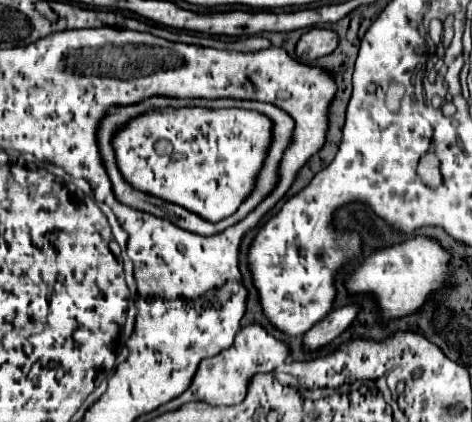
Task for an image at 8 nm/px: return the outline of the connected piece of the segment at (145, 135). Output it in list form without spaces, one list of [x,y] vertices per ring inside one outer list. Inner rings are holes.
[[[163,109],[163,113],[147,113],[147,117],[131,121],[115,137],[115,153],[119,153],[123,177],[135,189],[183,205],[207,221],[221,221],[229,213],[235,213],[251,191],[251,181],[255,181],[255,173],[259,173],[259,165],[267,153],[269,133],[271,121],[255,111]],[[161,139],[171,143],[171,153],[159,155],[155,151],[155,143]]]

